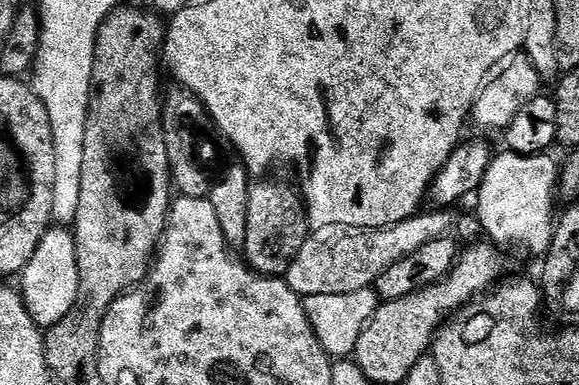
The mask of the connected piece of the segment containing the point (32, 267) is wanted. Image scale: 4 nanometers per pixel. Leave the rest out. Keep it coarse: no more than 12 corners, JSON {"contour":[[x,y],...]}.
{"contour":[[48,228],[23,268],[21,295],[43,330],[73,310],[74,231]]}

